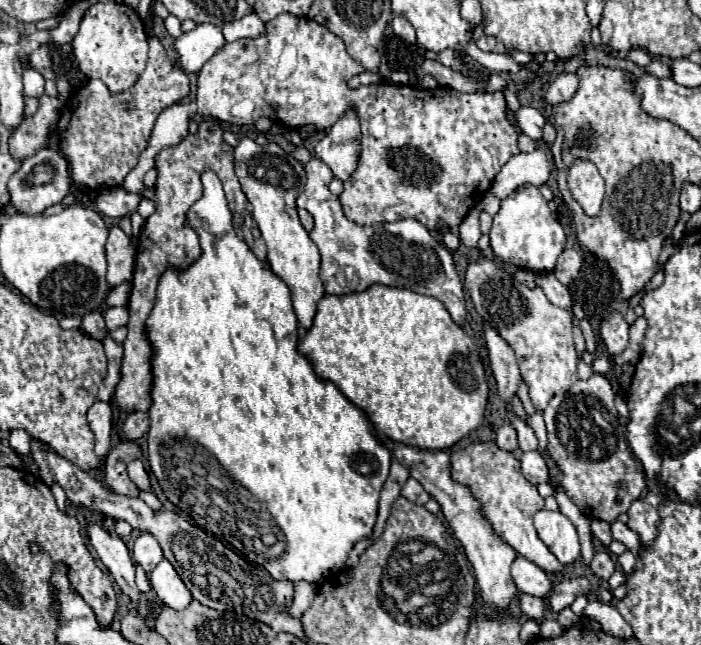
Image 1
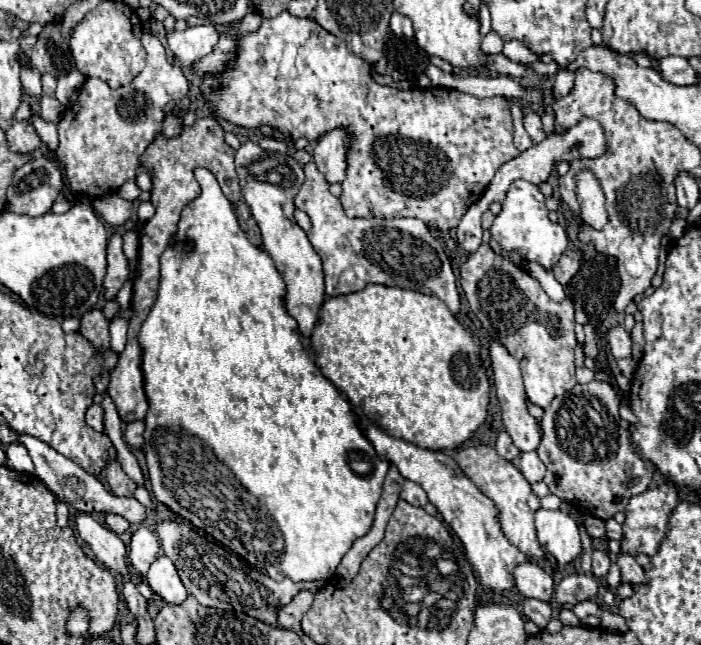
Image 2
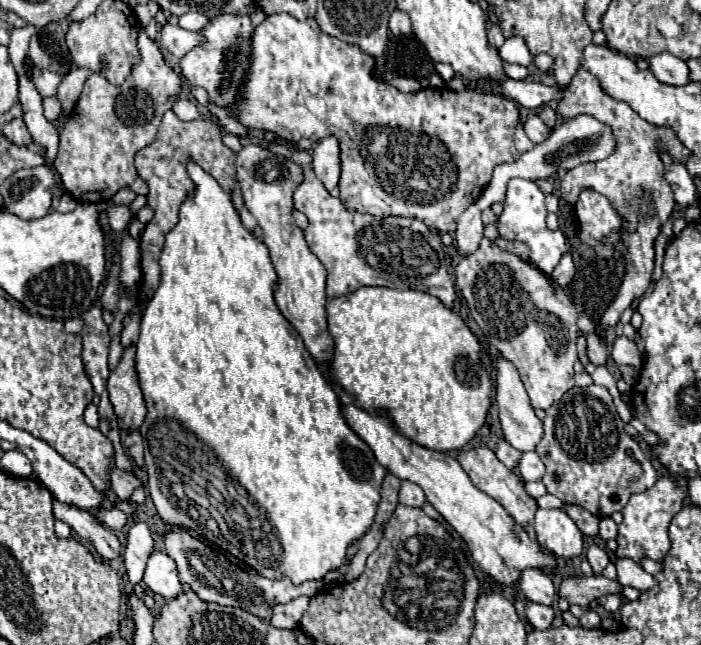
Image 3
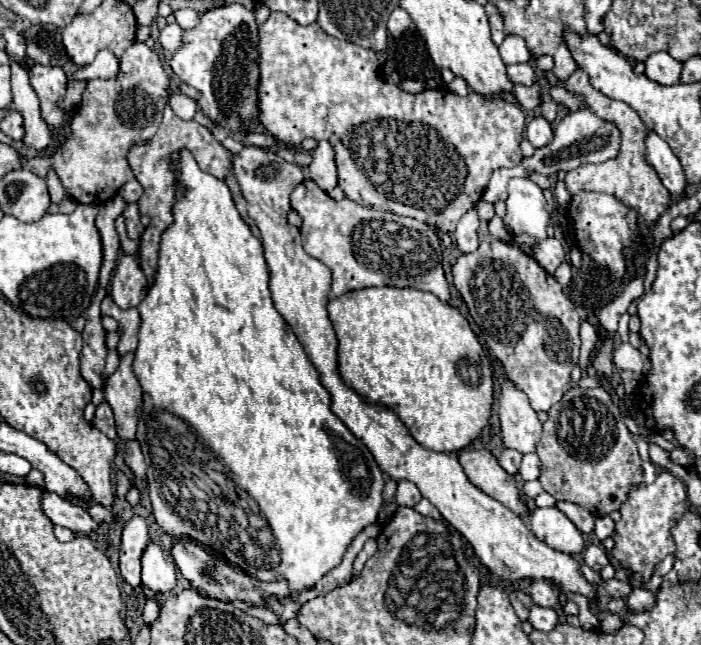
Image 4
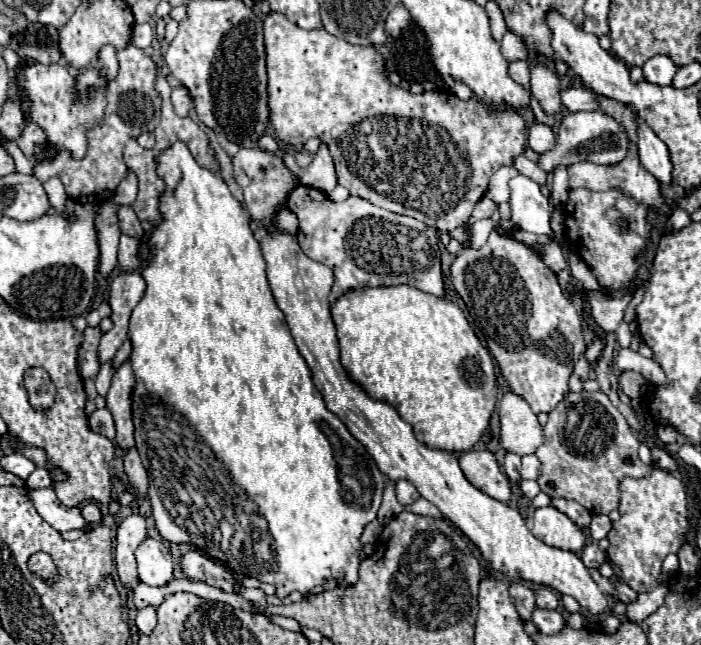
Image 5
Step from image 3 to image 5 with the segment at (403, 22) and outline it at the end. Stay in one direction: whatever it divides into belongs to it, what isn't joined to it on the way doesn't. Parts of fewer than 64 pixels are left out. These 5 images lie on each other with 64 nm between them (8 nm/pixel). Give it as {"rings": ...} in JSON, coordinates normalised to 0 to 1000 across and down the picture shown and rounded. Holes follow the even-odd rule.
{"rings":[[[571,6],[571,9],[565,9],[565,12],[556,19],[556,25],[553,25],[553,31],[551,31],[551,50],[553,50],[559,59],[565,59],[565,56],[571,56],[571,50],[582,40],[582,34],[585,34],[585,22],[582,22],[582,16]]]}

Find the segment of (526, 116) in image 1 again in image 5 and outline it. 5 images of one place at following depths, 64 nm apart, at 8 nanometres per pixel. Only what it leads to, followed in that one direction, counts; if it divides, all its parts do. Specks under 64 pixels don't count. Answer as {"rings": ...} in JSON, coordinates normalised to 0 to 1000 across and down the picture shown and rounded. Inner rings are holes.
{"rings":[[[762,189],[756,198],[753,198],[753,226],[762,233],[762,236],[779,236],[782,229],[787,229],[787,223],[793,220],[790,214],[790,205],[782,192],[770,192],[770,189]]]}

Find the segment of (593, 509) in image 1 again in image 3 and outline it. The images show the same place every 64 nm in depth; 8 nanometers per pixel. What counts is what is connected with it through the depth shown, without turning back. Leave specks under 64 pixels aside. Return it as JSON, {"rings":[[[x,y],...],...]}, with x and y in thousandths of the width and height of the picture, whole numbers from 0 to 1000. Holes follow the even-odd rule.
{"rings":[[[842,595],[836,602],[819,598],[793,626],[787,626],[779,636],[776,676],[767,685],[765,701],[767,701],[770,713],[779,719],[779,735],[776,735],[773,747],[782,757],[782,763],[790,766],[793,772],[799,772],[805,781],[822,781],[853,803],[864,803],[864,800],[873,800],[876,794],[887,791],[902,766],[919,763],[939,741],[927,707],[890,667],[890,654],[884,654],[884,645],[879,639],[870,608],[862,598],[850,598],[850,595]]]}

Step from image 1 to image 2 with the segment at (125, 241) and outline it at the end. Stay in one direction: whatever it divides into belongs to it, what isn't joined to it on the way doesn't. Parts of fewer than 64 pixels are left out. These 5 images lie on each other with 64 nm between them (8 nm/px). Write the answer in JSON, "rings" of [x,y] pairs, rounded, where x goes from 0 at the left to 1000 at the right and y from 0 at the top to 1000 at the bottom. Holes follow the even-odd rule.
{"rings":[[[165,360],[154,372],[154,422],[148,431],[151,465],[163,462],[168,456],[168,450],[174,447],[174,440],[185,431],[188,431],[188,419],[185,419],[180,394],[174,388],[174,363]]]}

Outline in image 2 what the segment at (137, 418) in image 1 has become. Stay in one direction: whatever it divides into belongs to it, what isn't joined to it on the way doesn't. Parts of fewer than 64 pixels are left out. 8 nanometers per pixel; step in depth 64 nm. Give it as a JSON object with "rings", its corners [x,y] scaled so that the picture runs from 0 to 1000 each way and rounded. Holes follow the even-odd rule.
{"rings":[[[205,651],[183,654],[180,664],[177,664],[177,682],[188,695],[200,695],[203,691],[203,673],[205,673]]]}

